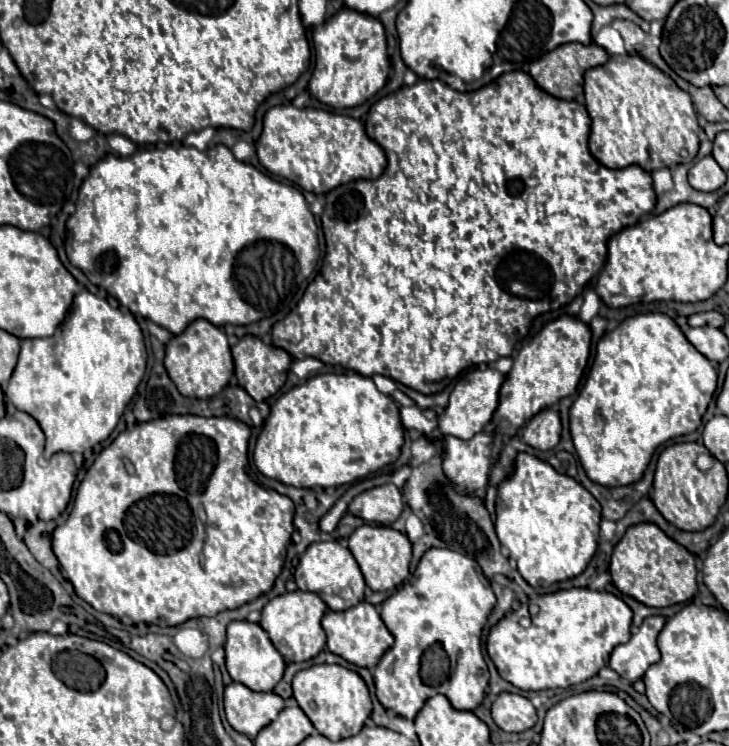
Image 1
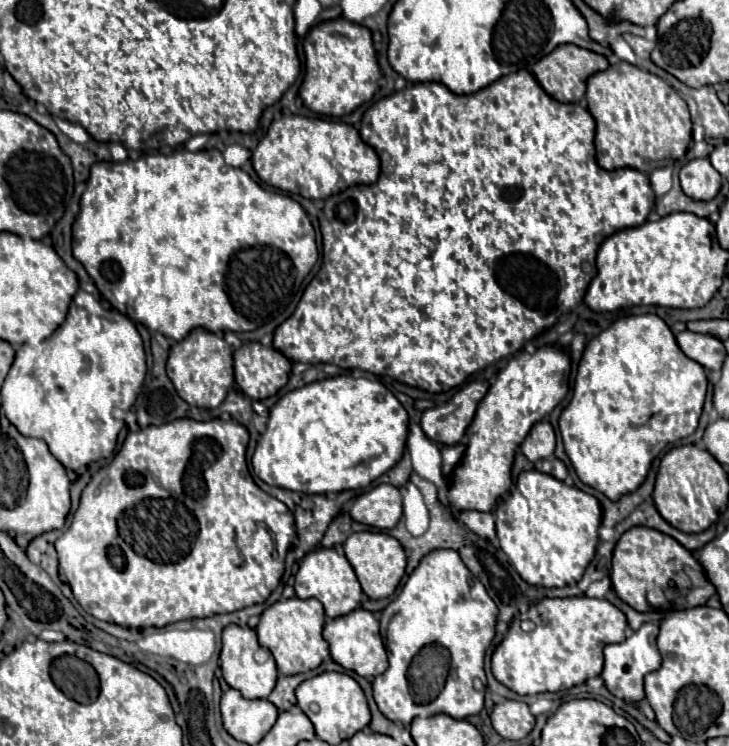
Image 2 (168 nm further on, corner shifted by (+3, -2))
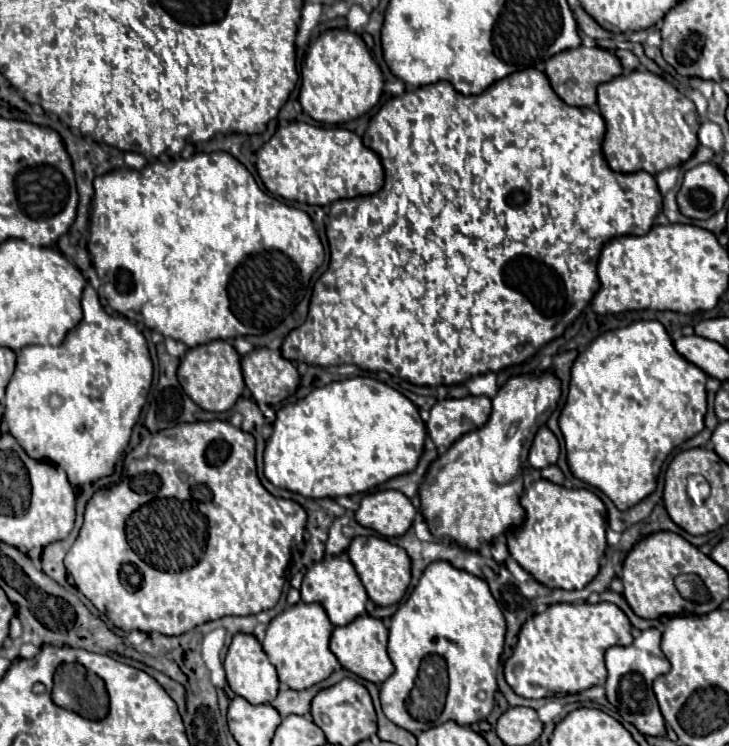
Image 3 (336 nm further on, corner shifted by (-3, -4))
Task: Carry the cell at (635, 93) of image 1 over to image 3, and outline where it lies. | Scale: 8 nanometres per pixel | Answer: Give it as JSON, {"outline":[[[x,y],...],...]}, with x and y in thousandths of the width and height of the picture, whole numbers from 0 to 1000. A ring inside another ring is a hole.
{"outline":[[[868,94],[863,102],[846,102],[830,113],[824,113],[819,121],[819,131],[822,131],[824,155],[830,158],[830,166],[833,166],[827,206],[844,231],[885,228],[890,233],[901,233],[912,225],[923,225],[923,223],[942,217],[953,206],[953,198],[959,193],[956,174],[962,166],[953,139],[940,126],[934,126],[926,115],[912,110],[909,105],[904,105],[893,97]]]}

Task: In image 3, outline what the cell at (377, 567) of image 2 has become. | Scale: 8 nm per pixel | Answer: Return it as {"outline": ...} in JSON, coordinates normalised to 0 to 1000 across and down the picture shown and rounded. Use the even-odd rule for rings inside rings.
{"outline":[[[503,718],[503,721],[484,721],[476,743],[479,743],[479,751],[487,759],[506,802],[517,812],[539,812],[556,799],[558,786],[564,780],[564,751],[553,735],[525,724],[520,718]]]}

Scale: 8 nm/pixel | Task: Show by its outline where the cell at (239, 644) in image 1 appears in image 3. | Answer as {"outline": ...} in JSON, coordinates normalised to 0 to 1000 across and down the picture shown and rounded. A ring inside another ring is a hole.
{"outline":[[[322,850],[320,861],[311,871],[311,879],[306,885],[306,895],[311,895],[311,917],[317,925],[336,936],[344,944],[369,944],[377,938],[380,925],[383,925],[383,912],[377,893],[369,887],[366,877],[361,874],[355,858],[344,850]]]}

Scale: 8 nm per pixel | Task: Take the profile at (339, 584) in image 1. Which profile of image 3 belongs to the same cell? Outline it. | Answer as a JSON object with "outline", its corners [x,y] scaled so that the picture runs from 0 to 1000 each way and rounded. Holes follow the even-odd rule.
{"outline":[[[446,745],[440,753],[432,753],[413,783],[413,804],[427,810],[435,807],[446,815],[451,831],[460,839],[473,839],[479,831],[487,831],[490,826],[501,823],[501,810],[503,810],[503,794],[476,745]]]}

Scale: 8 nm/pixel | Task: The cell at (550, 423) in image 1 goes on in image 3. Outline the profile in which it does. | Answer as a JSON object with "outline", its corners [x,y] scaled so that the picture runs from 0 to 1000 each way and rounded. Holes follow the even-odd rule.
{"outline":[[[742,571],[734,582],[731,598],[726,603],[726,622],[731,627],[742,630],[742,627],[761,622],[764,614],[767,614],[767,592],[750,571]]]}

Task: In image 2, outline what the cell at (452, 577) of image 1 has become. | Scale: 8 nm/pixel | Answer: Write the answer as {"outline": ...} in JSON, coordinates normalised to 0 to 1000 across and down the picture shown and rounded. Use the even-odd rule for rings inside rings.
{"outline":[[[594,737],[591,743],[586,743],[575,759],[564,767],[564,772],[558,775],[556,786],[550,788],[550,796],[523,820],[523,850],[525,850],[525,861],[528,861],[528,869],[531,869],[531,877],[534,877],[534,893],[525,903],[520,903],[514,912],[512,912],[512,936],[523,952],[525,960],[531,960],[536,968],[547,968],[553,973],[561,973],[567,968],[567,962],[572,960],[594,960],[594,957],[616,957],[619,962],[641,962],[641,960],[649,960],[649,957],[657,957],[663,952],[663,928],[652,925],[649,922],[649,906],[652,903],[665,903],[663,898],[663,882],[665,882],[665,871],[668,866],[674,863],[676,853],[679,853],[679,831],[682,831],[682,812],[679,807],[674,804],[674,799],[668,796],[665,788],[652,788],[649,786],[649,772],[646,772],[646,764],[641,764],[641,759],[635,756],[635,751],[630,748],[630,743],[624,743],[624,737]]]}

